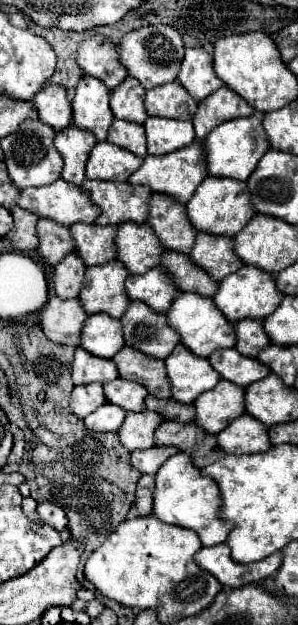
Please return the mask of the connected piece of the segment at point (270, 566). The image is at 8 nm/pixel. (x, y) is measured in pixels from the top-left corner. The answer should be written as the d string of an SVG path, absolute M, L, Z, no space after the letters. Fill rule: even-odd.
M213 545L209 549L199 549L195 553L195 563L209 571L223 587L245 587L251 583L259 583L265 577L275 575L275 571L281 565L281 553L273 553L269 557L265 557L263 561L255 561L253 565L233 565L229 551L225 549L225 545Z

